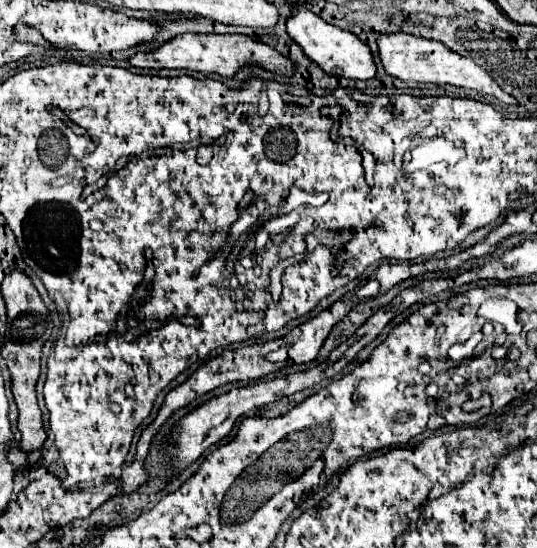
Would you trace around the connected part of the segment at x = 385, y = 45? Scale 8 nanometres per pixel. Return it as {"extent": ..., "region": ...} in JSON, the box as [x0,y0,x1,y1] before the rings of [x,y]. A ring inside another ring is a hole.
{"extent":[377,34,517,104],"region":[[[383,34],[377,40],[381,62],[385,66],[385,72],[389,76],[395,76],[405,82],[419,82],[419,84],[439,84],[439,86],[463,86],[469,90],[477,90],[483,94],[491,94],[499,98],[505,104],[517,104],[517,100],[501,90],[501,86],[481,68],[477,66],[471,58],[459,56],[451,52],[447,46],[443,46],[437,40],[423,40],[415,38],[411,34]]]}

